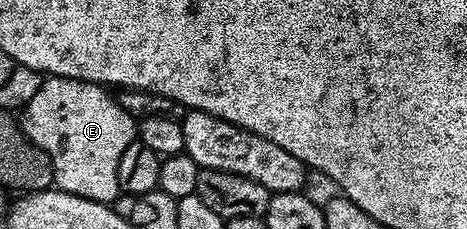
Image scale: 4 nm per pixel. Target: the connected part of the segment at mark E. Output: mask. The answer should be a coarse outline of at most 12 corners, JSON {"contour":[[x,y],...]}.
{"contour":[[50,76],[23,109],[56,187],[121,192],[138,121],[100,84]]}

